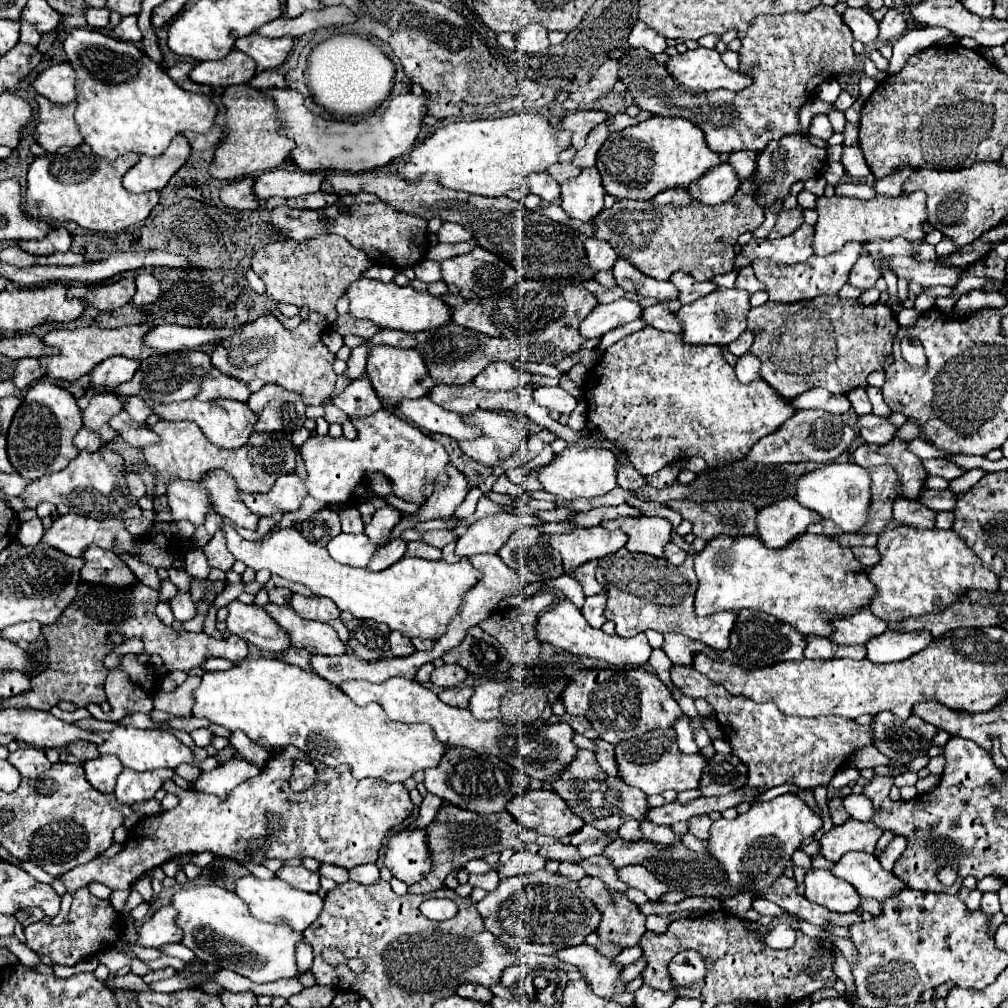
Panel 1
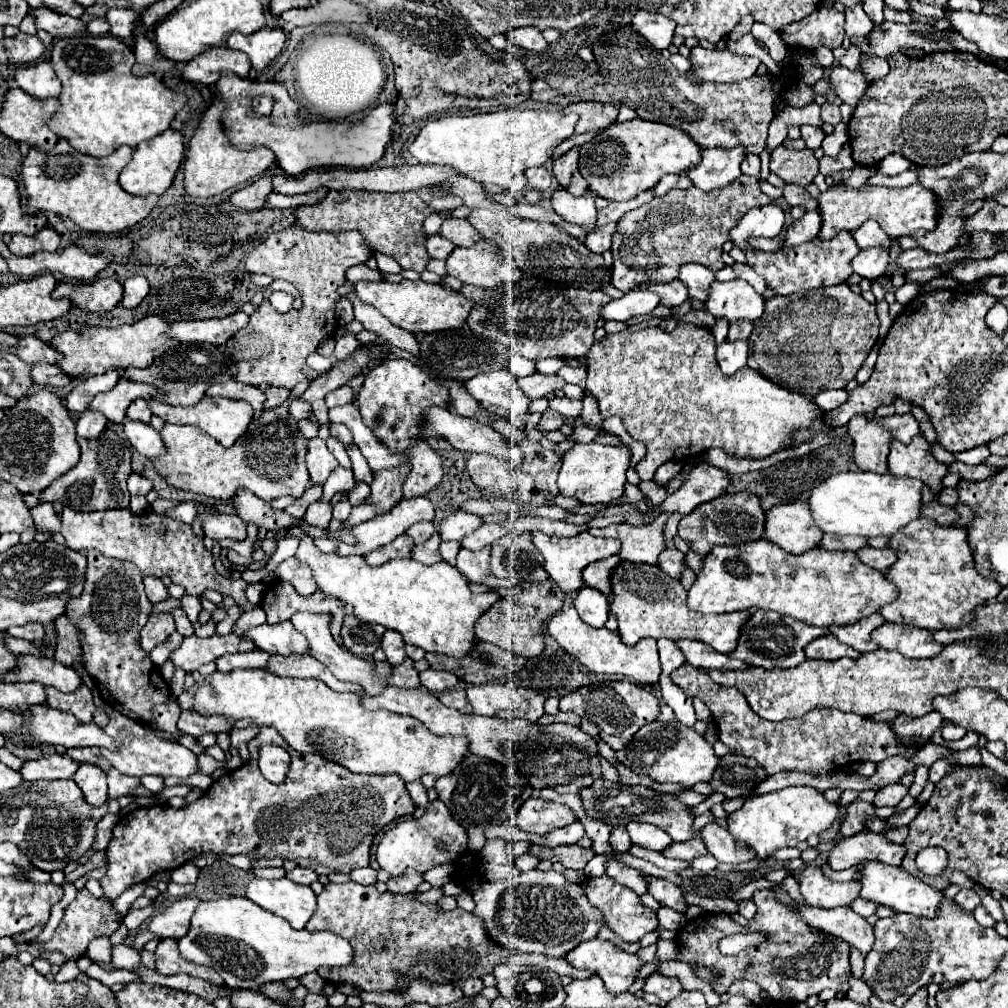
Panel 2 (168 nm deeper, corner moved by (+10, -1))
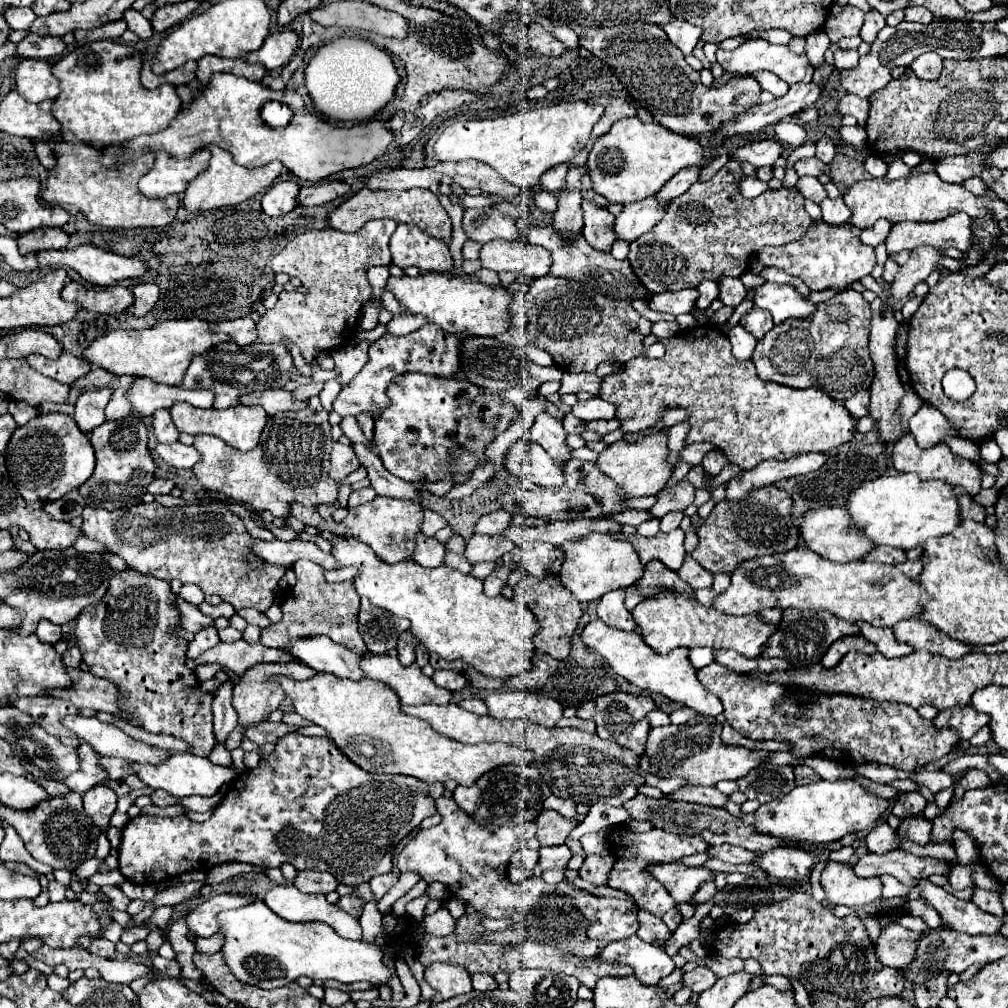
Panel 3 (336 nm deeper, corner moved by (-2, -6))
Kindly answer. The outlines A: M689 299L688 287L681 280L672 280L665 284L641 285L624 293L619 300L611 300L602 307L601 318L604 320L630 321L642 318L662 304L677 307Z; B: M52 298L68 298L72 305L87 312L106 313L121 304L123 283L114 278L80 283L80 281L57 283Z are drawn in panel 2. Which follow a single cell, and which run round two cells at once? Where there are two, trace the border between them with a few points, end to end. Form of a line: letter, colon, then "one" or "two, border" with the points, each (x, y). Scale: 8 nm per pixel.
A: two, border (636, 289), (646, 289), (656, 293), (661, 303)
B: one

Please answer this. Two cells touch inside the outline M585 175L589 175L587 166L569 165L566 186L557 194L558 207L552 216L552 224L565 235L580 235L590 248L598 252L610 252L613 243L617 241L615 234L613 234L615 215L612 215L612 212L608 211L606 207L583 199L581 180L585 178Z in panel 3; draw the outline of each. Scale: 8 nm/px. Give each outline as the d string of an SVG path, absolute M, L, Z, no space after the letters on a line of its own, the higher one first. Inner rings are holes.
M569 165L566 186L557 194L558 207L552 216L552 224L565 235L580 235L583 227L581 180L589 175L587 166Z
M583 199L583 227L580 236L590 248L598 252L610 252L613 243L617 241L613 234L615 215L606 207L601 207L588 199Z

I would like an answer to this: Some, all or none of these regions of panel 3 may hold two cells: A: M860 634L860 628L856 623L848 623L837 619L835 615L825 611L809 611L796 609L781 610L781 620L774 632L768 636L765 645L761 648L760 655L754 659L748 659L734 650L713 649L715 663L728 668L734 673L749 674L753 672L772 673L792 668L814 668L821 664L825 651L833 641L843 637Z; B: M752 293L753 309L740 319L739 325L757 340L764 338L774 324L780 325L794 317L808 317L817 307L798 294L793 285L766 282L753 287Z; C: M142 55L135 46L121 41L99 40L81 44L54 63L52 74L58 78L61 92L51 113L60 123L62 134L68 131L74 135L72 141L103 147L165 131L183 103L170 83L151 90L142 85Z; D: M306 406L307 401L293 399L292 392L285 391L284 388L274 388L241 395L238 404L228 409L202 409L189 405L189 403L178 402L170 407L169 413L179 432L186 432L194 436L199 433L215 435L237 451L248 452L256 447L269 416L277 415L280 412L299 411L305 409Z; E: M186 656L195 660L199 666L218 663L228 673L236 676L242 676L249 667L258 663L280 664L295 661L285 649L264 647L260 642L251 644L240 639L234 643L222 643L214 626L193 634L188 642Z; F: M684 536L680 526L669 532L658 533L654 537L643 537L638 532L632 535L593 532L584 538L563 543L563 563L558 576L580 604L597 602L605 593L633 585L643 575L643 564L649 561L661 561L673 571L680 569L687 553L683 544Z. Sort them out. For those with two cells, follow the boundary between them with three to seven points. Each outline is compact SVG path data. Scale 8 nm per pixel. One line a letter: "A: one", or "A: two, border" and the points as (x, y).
A: two, border (758, 656), (782, 658), (791, 667)
B: two, border (753, 308), (766, 310), (775, 323)
C: one
D: two, border (238, 403), (259, 405), (268, 416)
E: two, border (220, 642), (207, 651), (194, 659)
F: two, border (613, 536), (626, 539), (633, 546), (637, 557), (643, 563)

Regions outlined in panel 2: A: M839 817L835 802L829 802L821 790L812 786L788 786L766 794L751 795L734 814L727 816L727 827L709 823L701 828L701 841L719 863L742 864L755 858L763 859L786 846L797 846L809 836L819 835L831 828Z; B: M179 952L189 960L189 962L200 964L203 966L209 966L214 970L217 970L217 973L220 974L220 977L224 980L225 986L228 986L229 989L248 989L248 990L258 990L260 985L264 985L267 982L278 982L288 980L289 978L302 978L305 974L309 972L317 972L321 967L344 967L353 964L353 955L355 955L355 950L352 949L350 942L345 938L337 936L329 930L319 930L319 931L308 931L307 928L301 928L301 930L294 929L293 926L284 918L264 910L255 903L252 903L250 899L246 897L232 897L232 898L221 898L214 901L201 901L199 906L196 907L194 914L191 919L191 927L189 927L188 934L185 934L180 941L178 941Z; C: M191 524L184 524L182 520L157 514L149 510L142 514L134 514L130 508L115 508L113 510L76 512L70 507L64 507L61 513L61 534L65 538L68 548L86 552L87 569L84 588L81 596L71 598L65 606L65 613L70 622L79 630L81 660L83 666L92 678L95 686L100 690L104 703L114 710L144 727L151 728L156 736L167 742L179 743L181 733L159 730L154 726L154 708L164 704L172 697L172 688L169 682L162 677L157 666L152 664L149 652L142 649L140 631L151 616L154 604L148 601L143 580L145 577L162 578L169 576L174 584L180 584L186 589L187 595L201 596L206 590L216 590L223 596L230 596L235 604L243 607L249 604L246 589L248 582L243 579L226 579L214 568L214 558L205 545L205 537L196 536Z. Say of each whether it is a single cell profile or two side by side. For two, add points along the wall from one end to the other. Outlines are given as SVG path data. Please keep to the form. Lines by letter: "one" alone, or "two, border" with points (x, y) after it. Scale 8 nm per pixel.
A: two, border (727, 827), (727, 831), (732, 837), (742, 846), (750, 848), (757, 857)
B: one
C: two, border (85, 551), (97, 549), (103, 555), (130, 561), (144, 577)

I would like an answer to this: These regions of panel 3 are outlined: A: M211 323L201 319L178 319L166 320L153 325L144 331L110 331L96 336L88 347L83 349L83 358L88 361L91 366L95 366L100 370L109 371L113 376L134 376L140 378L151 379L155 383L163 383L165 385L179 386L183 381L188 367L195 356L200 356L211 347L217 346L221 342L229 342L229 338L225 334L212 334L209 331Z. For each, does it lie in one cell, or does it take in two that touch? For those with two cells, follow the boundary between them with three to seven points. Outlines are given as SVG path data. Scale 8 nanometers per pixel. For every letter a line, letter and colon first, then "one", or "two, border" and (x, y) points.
A: one

